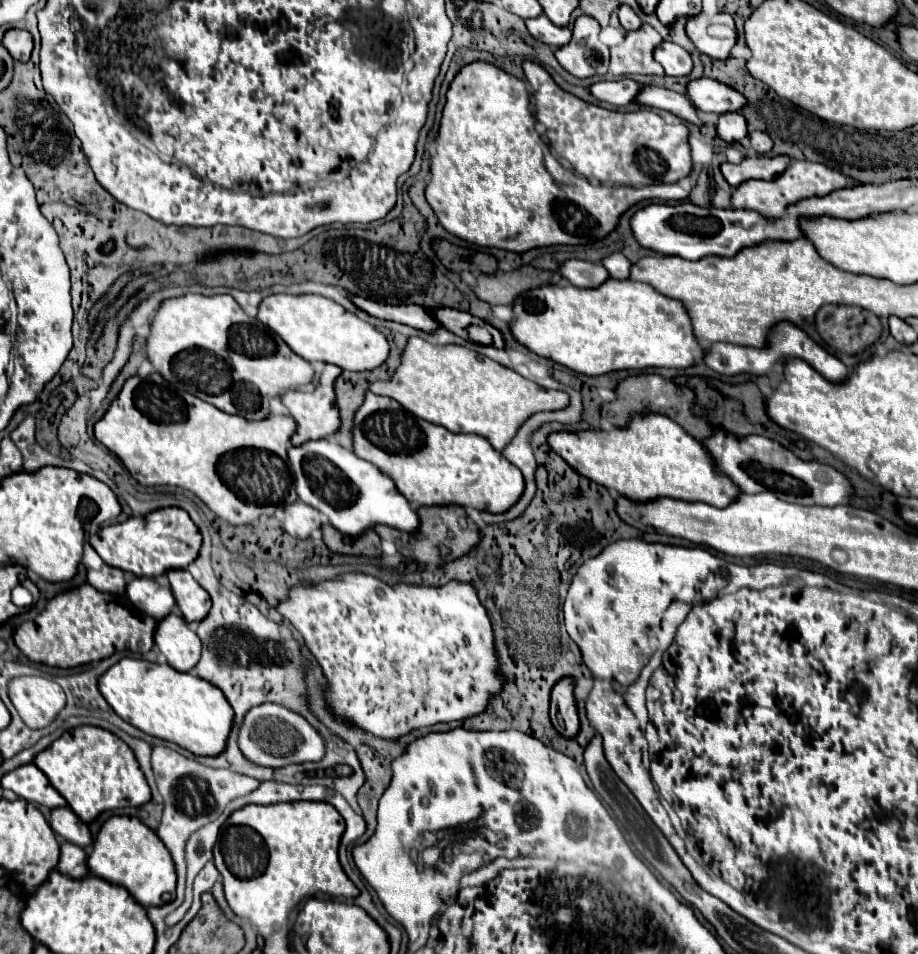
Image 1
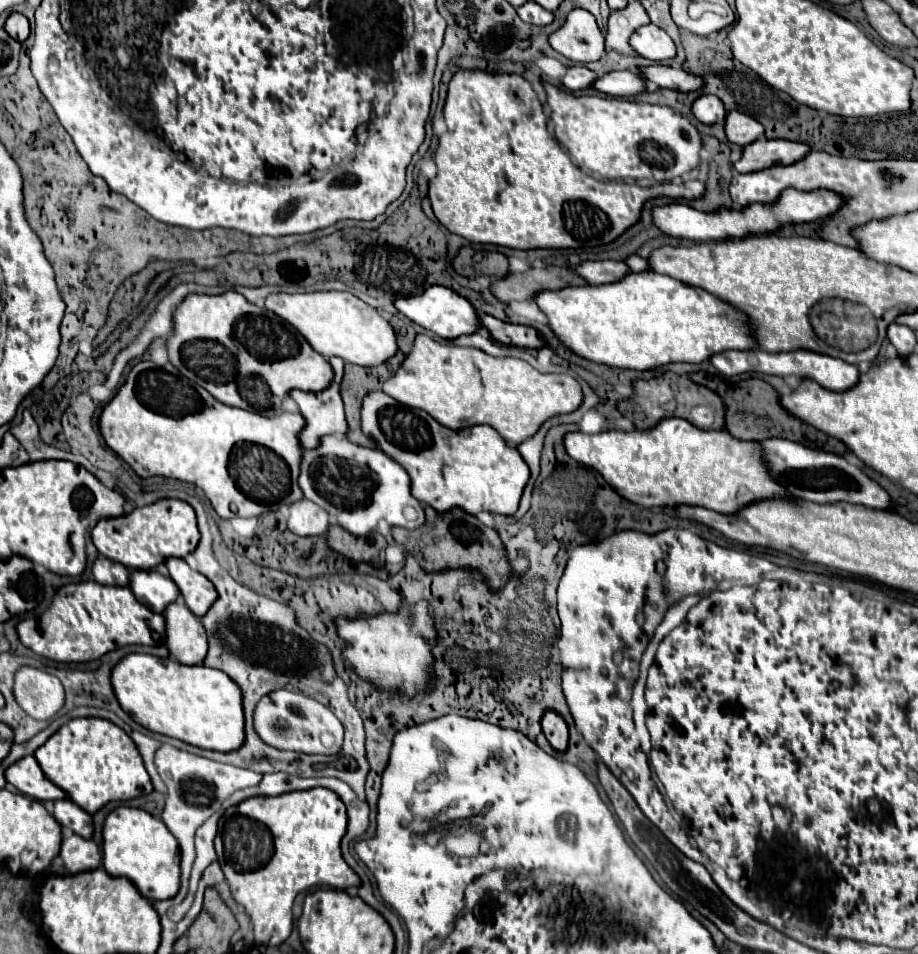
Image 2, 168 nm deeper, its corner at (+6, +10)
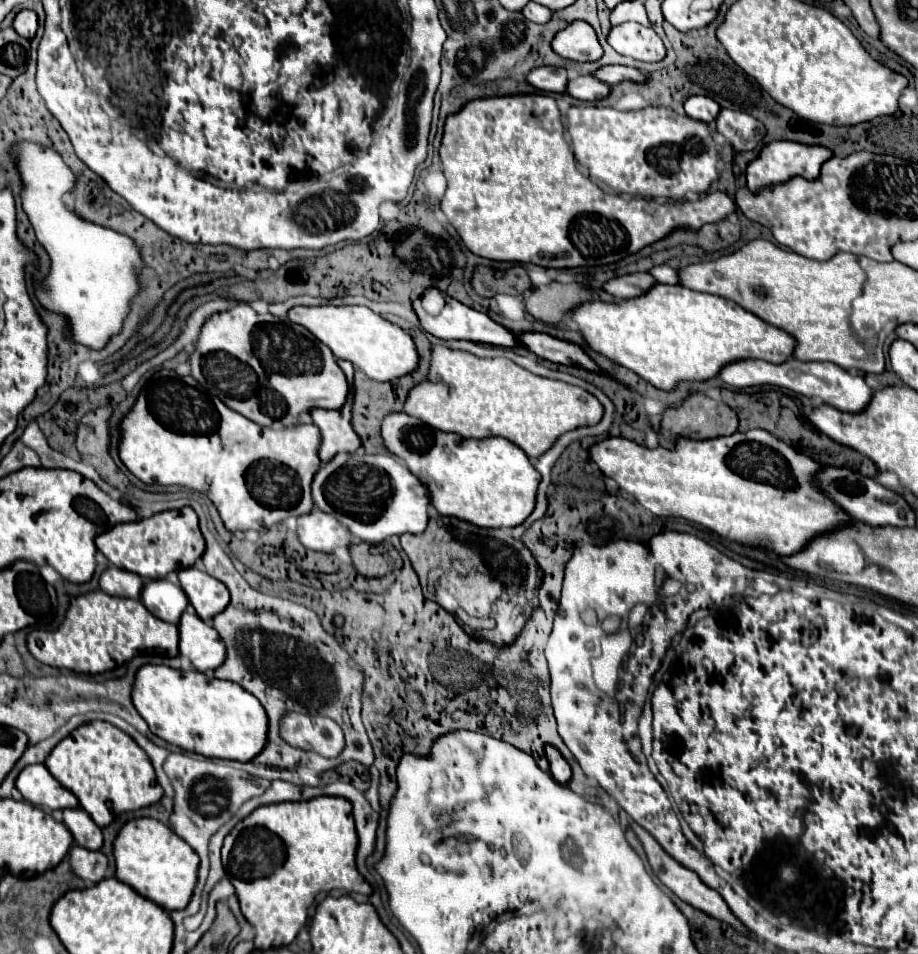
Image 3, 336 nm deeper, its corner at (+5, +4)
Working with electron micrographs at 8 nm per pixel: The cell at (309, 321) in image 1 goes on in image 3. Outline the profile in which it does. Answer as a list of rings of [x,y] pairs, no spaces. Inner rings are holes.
[[[321,305],[321,307],[293,307],[287,313],[291,323],[303,325],[321,343],[325,343],[335,357],[347,359],[375,381],[391,381],[417,367],[417,351],[409,333],[385,321],[377,313],[359,305]]]

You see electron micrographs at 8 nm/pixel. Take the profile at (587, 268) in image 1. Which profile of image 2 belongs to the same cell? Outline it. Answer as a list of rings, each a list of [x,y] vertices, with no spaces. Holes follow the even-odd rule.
[[[586,261],[580,263],[578,273],[590,285],[604,285],[604,283],[620,281],[624,275],[630,273],[630,267],[622,261]]]

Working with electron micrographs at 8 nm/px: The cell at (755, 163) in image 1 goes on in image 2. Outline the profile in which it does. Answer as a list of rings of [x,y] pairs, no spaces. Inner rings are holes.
[[[762,137],[744,149],[740,161],[734,163],[734,169],[738,173],[752,173],[752,171],[774,167],[774,165],[790,165],[806,157],[808,151],[810,147],[804,143]]]

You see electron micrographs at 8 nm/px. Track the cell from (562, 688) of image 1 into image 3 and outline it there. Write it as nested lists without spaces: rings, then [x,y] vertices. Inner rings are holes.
[[[545,745],[545,755],[551,765],[551,775],[555,775],[555,779],[559,779],[561,783],[567,783],[571,779],[571,767],[565,757],[559,755],[559,749],[553,745]]]

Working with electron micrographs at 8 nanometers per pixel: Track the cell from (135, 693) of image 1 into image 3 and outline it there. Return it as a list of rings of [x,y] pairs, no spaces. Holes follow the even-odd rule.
[[[143,665],[135,673],[131,701],[147,721],[153,735],[185,751],[195,751],[211,759],[251,761],[265,747],[265,709],[237,683],[209,679],[199,671],[179,671],[167,665]]]

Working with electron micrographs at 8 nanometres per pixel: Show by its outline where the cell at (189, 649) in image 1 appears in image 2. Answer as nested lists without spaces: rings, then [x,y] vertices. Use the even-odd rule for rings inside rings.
[[[180,603],[168,605],[164,617],[170,655],[182,665],[200,665],[208,653],[208,637],[202,621]]]

